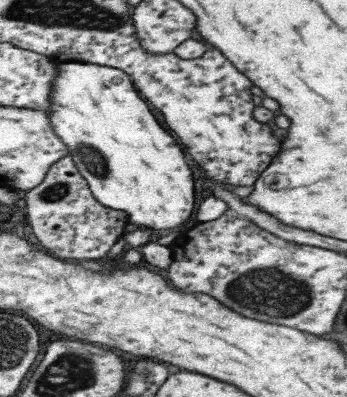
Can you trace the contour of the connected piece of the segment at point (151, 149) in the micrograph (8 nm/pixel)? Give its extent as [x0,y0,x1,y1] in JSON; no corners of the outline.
[47,60,197,230]

